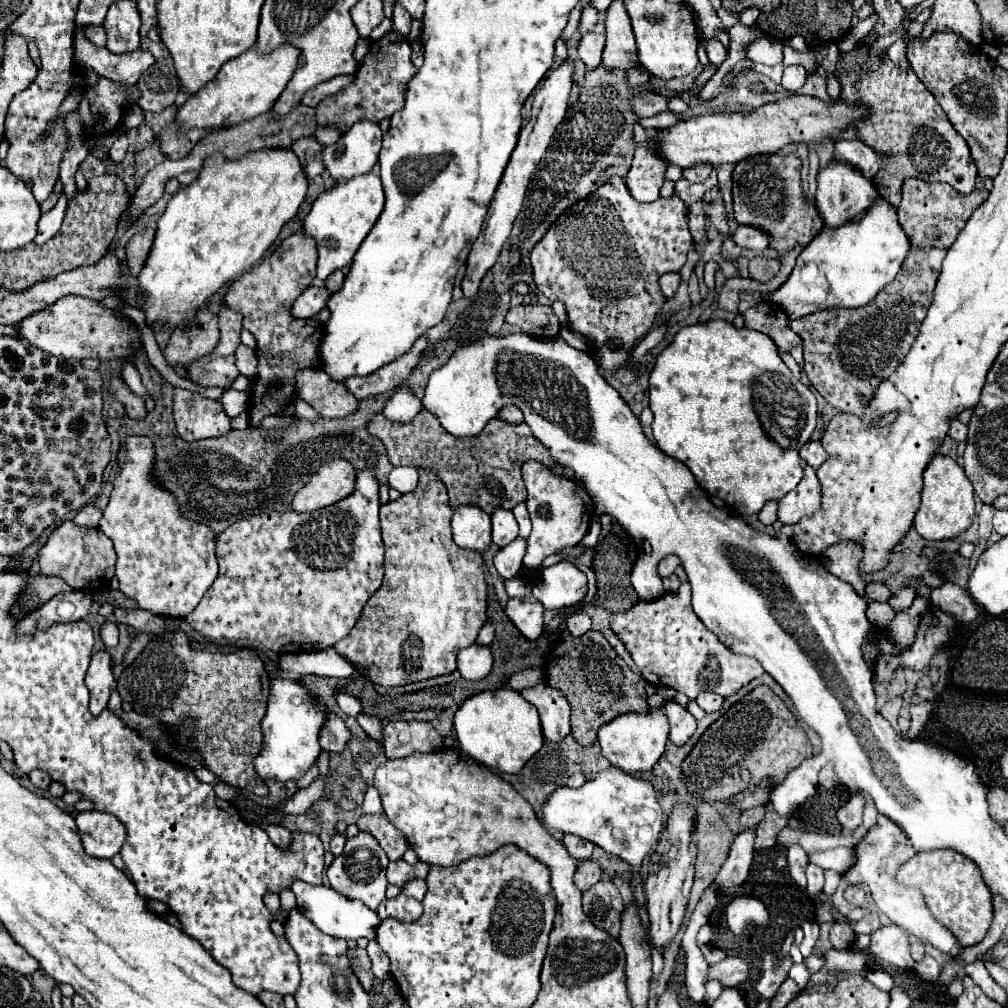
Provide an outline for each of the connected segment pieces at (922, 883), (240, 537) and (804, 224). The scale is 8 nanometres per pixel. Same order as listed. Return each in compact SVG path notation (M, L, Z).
M952 850L918 852L908 864L900 866L900 882L922 890L928 908L940 924L944 924L964 946L982 942L992 922L992 894L972 860Z
M362 470L352 496L316 512L268 512L238 520L216 538L220 564L218 578L208 588L186 622L208 638L260 642L276 654L298 654L328 648L348 636L364 604L380 588L384 578L384 544L378 522L378 482L374 470Z
M758 154L736 162L732 172L734 220L738 224L754 226L770 234L770 248L784 256L796 246L806 246L822 228L824 222L814 206L808 202L800 186L802 160L796 154Z

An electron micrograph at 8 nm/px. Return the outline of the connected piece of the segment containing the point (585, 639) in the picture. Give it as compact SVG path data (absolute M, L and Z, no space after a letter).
M564 630L558 640L554 642L546 658L544 680L566 696L572 710L572 738L580 746L592 746L596 742L600 726L608 724L616 716L648 710L644 690L646 680L626 666L626 662L612 650L608 640L600 632L590 630L584 636L576 638L568 630Z

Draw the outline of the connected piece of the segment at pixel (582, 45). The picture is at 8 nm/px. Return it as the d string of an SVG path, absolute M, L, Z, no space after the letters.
M588 32L586 36L582 36L576 44L578 48L578 58L588 66L588 68L596 68L602 60L602 48L604 48L604 34L596 34L596 32Z

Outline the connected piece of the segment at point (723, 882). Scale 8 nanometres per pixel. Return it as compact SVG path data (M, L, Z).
M740 832L736 840L732 842L732 850L724 866L720 868L714 886L728 888L728 886L740 886L750 870L752 856L754 856L754 832Z

